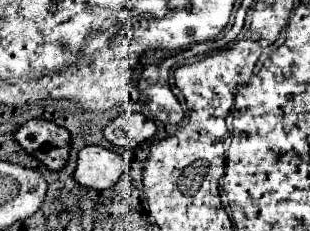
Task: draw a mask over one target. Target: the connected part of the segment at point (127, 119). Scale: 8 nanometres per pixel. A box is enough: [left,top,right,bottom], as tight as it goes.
[103,112,155,148]

